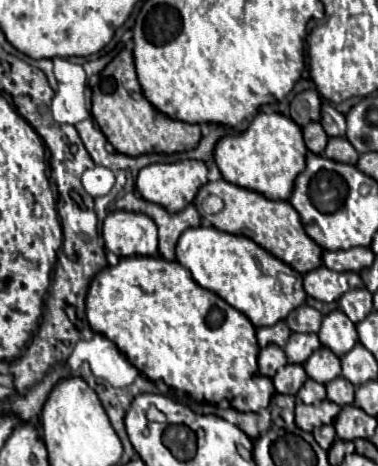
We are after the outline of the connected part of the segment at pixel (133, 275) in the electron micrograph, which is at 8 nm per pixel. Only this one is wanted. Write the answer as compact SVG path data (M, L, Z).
M122 257L114 267L104 267L88 287L86 317L90 327L116 343L130 363L148 379L164 381L168 387L180 389L198 401L204 399L218 404L226 400L232 408L250 412L244 399L254 387L252 379L261 375L256 363L260 351L256 329L246 315L212 291L200 287L178 261L166 261L162 257Z

